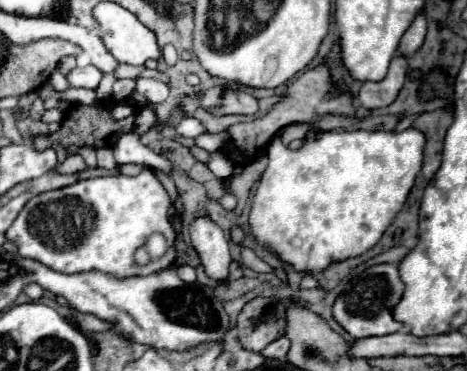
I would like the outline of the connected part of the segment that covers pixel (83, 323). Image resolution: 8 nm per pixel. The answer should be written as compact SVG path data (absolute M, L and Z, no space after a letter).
M70 307L70 313L72 313L76 325L84 333L102 333L102 331L110 331L112 329L110 321L102 321L100 317L94 317L90 313L78 313L78 309L74 309L74 307Z

